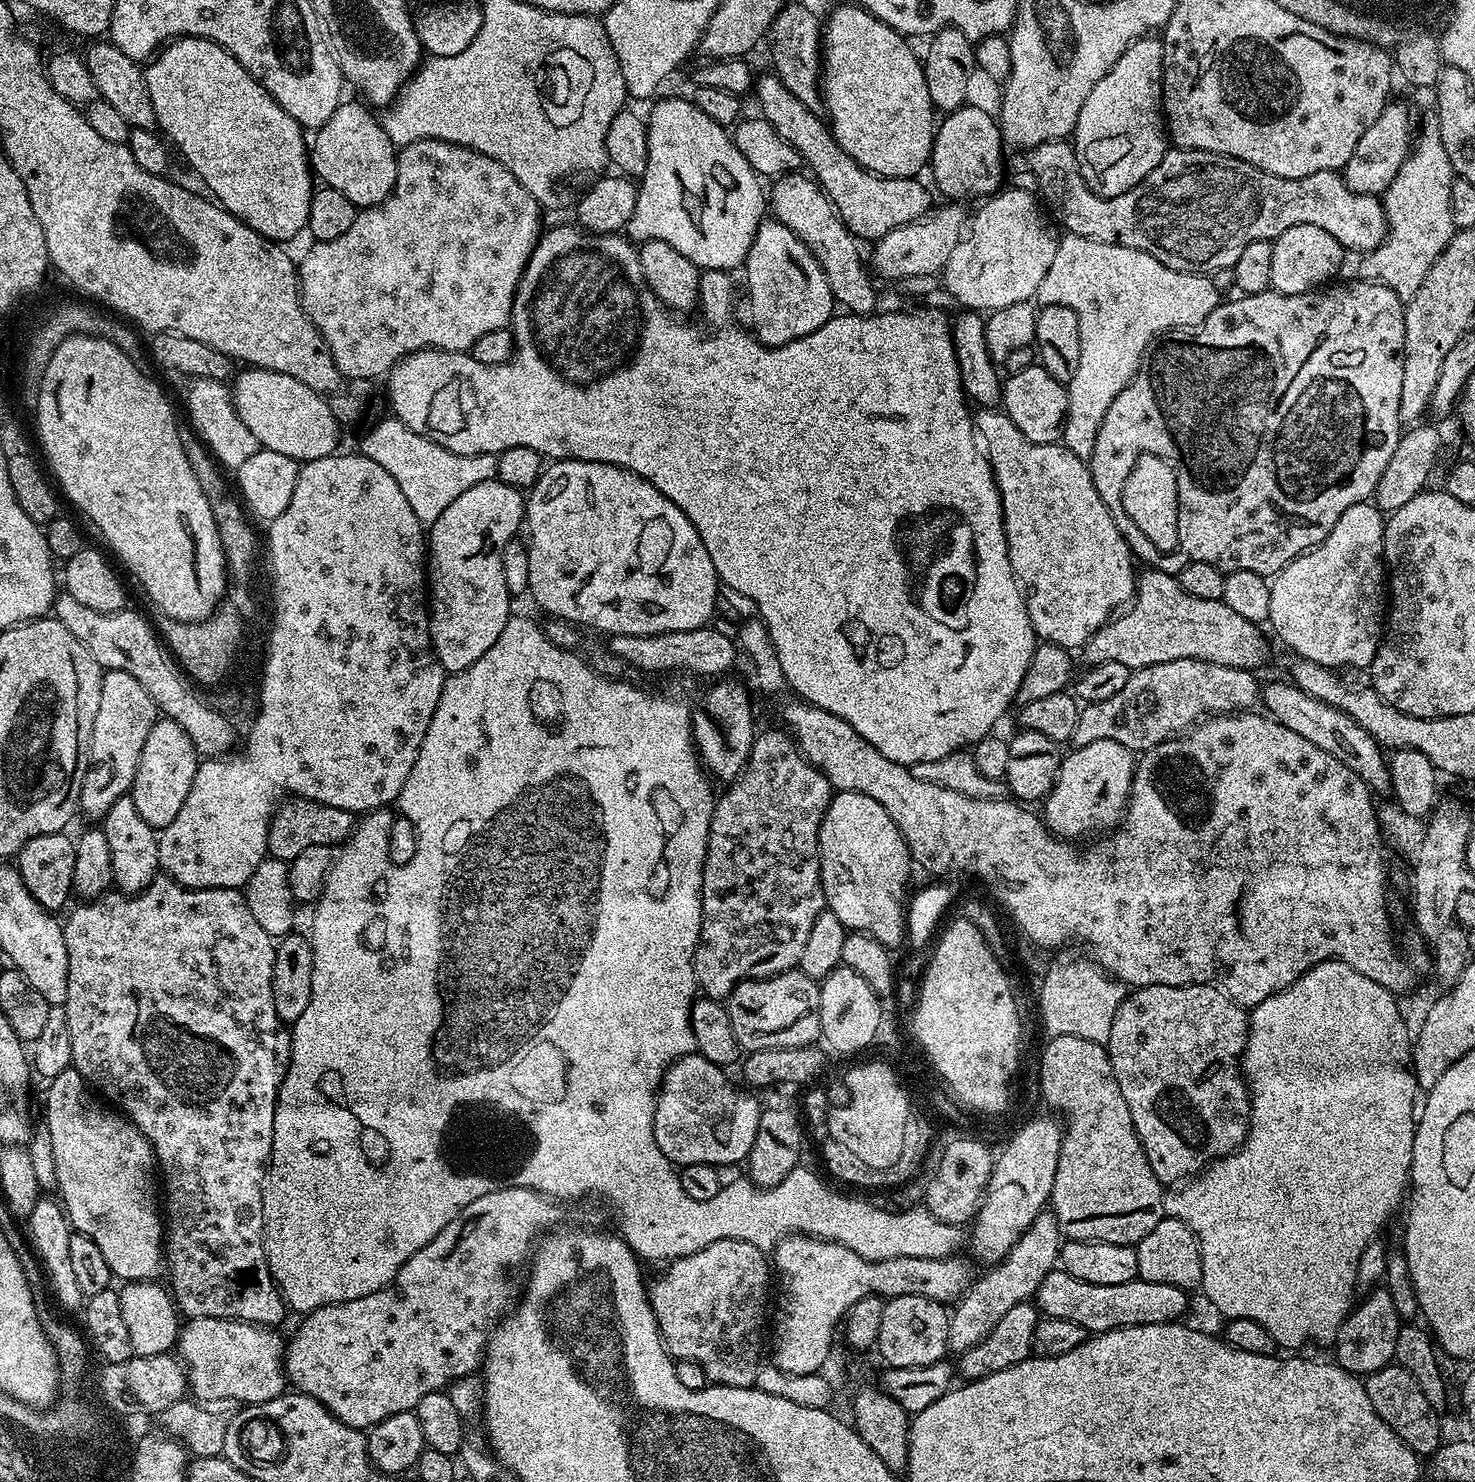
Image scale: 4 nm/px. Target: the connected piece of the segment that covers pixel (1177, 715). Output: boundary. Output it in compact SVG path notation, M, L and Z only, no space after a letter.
M1190 658L1137 668L1118 694L1081 707L1071 747L1109 740L1131 748L1133 753L1143 753L1187 732L1201 718L1255 709L1262 696L1262 684L1252 676L1255 675L1246 668L1218 666Z

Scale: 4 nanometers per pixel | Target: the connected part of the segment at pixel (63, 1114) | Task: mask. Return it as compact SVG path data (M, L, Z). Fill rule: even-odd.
M70 1067L62 1070L62 1074L55 1076L47 1085L47 1088L48 1101L44 1104L44 1114L42 1116L47 1121L51 1141L53 1142L54 1166L57 1168L58 1196L60 1194L61 1197L59 1196L59 1199L62 1201L62 1207L67 1215L69 1225L79 1235L90 1238L94 1242L94 1246L98 1246L98 1250L102 1250L102 1258L106 1258L106 1266L110 1266L113 1277L120 1279L121 1276L121 1281L124 1282L150 1280L159 1277L158 1274L160 1272L161 1275L162 1261L164 1258L164 1222L162 1219L162 1208L158 1203L158 1165L156 1155L152 1153L150 1142L137 1130L127 1116L121 1114L119 1111L113 1110L103 1099L97 1098L94 1095L93 1089L85 1084L76 1068Z

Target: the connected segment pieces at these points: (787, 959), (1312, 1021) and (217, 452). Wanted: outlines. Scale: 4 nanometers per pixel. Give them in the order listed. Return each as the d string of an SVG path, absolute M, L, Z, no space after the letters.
M787 731L764 732L757 735L752 743L750 756L746 766L735 780L727 785L723 793L719 793L716 808L712 812L712 821L708 832L708 849L704 859L704 873L700 887L700 937L692 961L694 974L699 991L707 999L727 1001L728 995L744 980L761 980L767 976L776 976L780 972L791 972L797 967L802 958L802 949L810 939L810 930L814 926L818 914L826 910L824 887L820 881L820 823L830 806L834 795L832 784L814 767L808 759L800 753L800 747Z
M1323 960L1286 990L1263 1000L1251 1009L1248 1017L1248 1041L1242 1057L1242 1075L1248 1085L1252 1113L1248 1122L1248 1137L1231 1152L1213 1160L1203 1172L1191 1177L1181 1192L1169 1191L1164 1198L1164 1210L1175 1220L1186 1222L1195 1234L1202 1254L1202 1282L1204 1296L1228 1320L1250 1318L1270 1334L1273 1345L1284 1348L1300 1348L1303 1344L1328 1344L1336 1339L1340 1323L1350 1311L1352 1288L1357 1287L1356 1263L1362 1250L1377 1239L1376 1231L1392 1216L1396 1207L1401 1207L1410 1184L1412 1170L1412 1147L1416 1133L1417 1113L1412 1112L1414 1079L1412 1049L1408 1028L1400 1017L1397 997L1381 984L1358 974L1349 964L1340 960Z
M208 379L192 380L189 385L188 420L192 423L191 431L212 453L217 465L228 470L242 466L242 462L248 461L254 455L258 445L246 422L242 422L242 418L237 414L235 403L230 399L229 389L227 392L221 381Z

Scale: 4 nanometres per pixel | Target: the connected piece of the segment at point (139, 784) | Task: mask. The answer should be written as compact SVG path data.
M157 719L150 734L146 734L146 746L142 746L138 770L130 793L134 807L143 821L157 830L170 826L170 822L178 818L178 810L182 810L186 794L190 794L197 767L198 753L186 730L182 730L182 726L178 726L178 722L173 720Z

